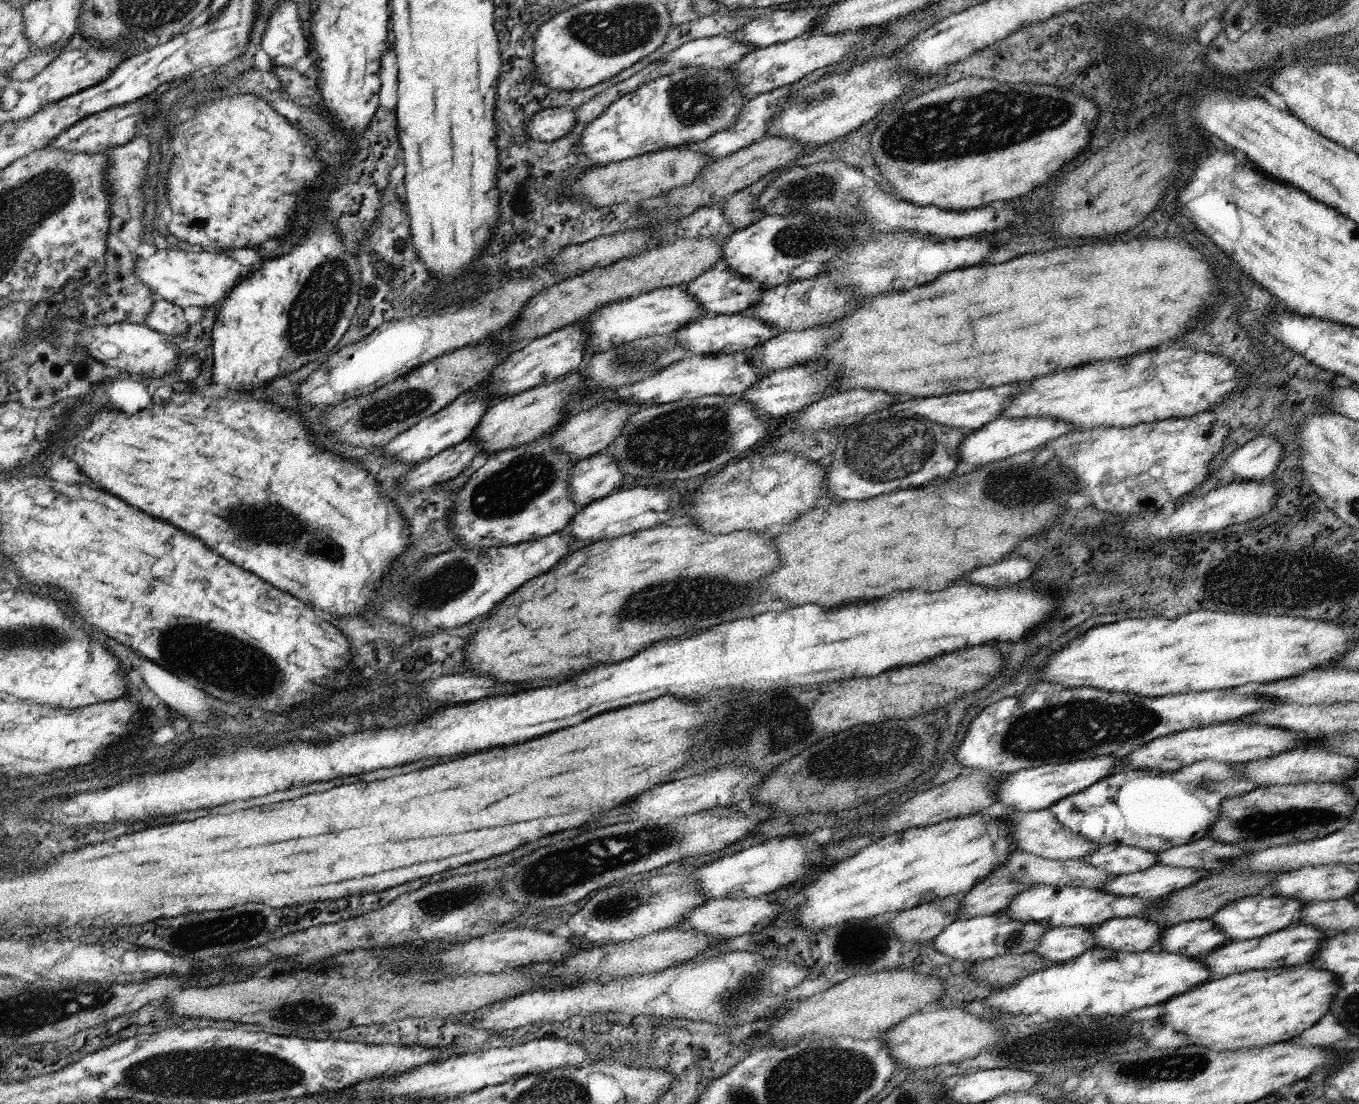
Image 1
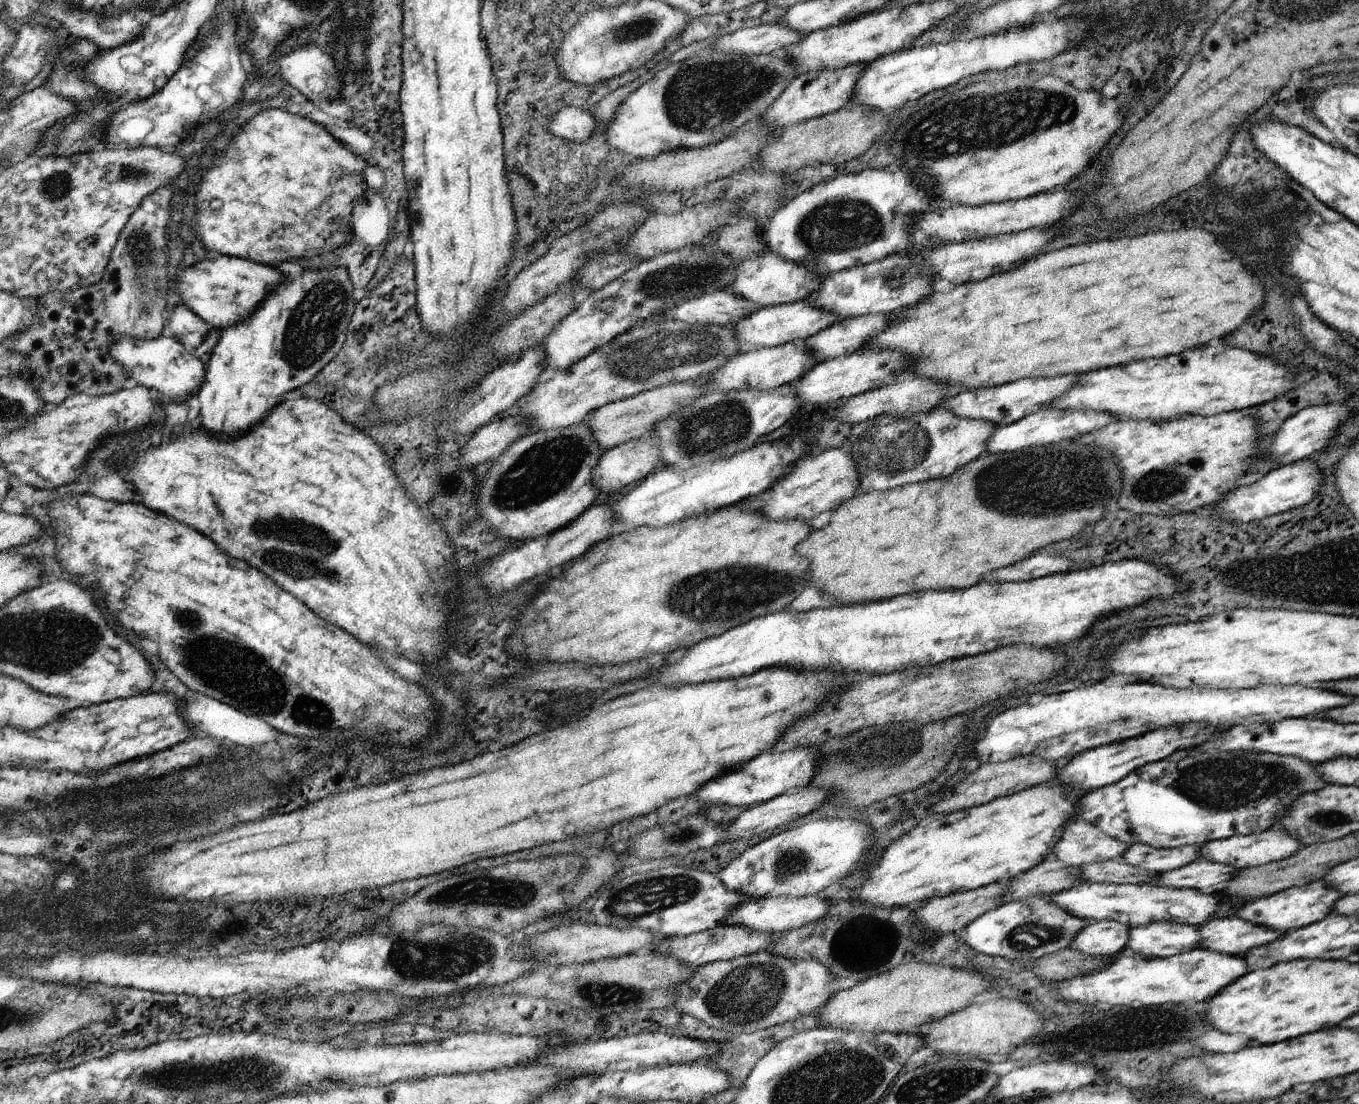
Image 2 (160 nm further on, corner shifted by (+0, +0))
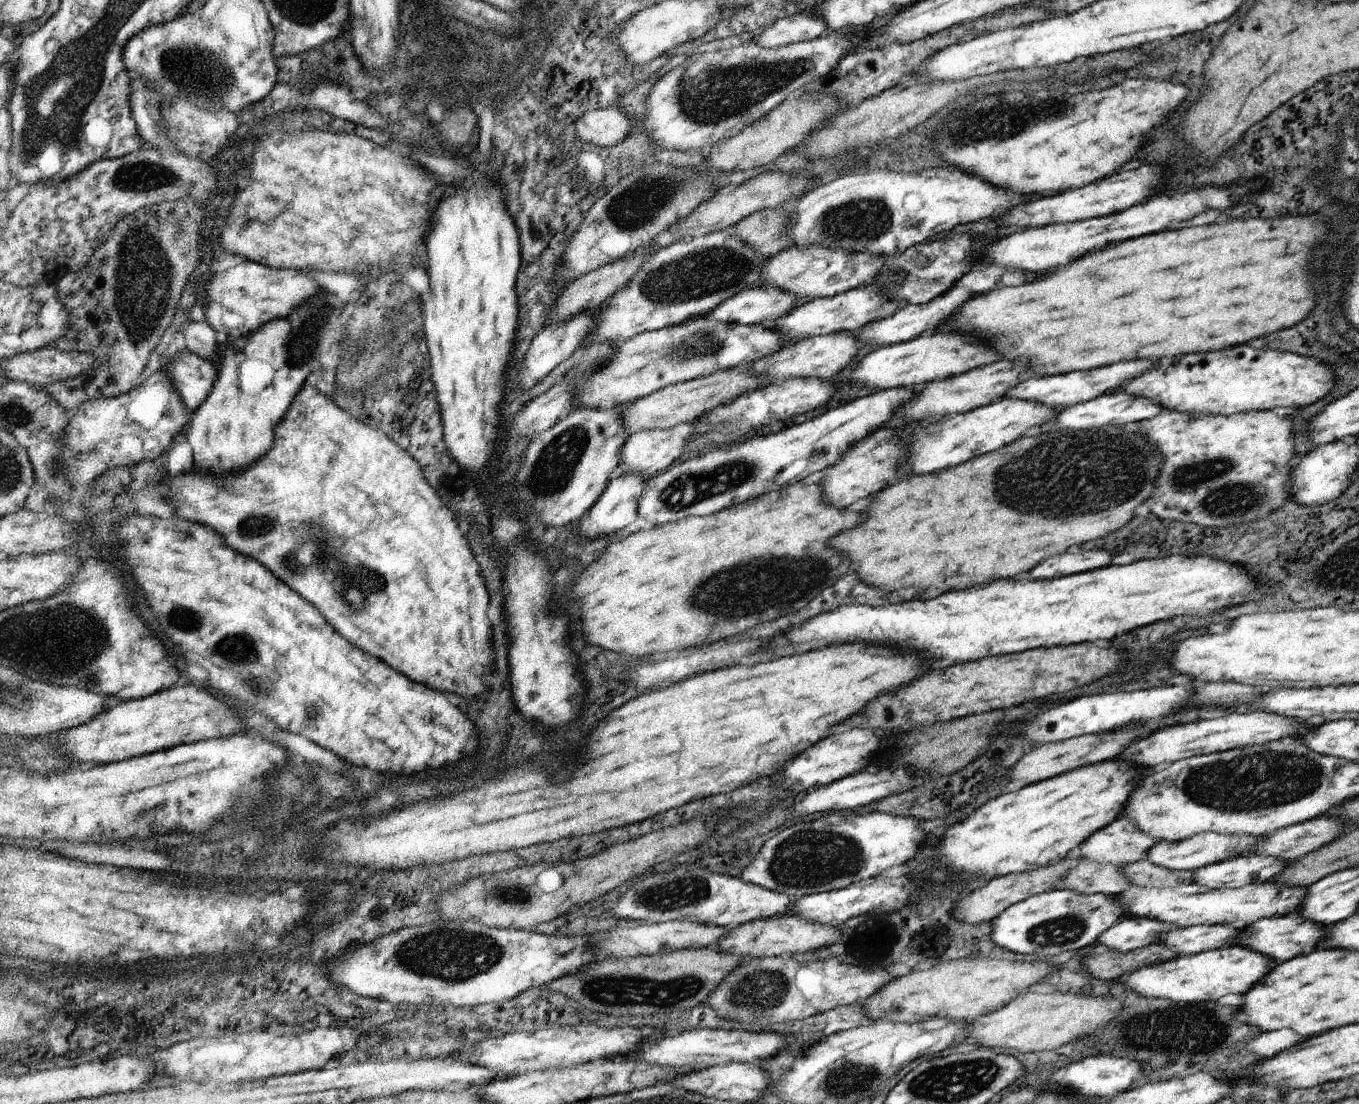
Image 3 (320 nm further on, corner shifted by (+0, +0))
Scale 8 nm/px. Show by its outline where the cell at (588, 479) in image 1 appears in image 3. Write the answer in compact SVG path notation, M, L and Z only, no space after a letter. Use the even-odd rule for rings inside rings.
M681 423L668 429L649 429L629 434L621 450L621 462L617 466L618 473L644 474L650 478L661 473L671 464L679 461L686 452L688 443L694 438L694 424Z

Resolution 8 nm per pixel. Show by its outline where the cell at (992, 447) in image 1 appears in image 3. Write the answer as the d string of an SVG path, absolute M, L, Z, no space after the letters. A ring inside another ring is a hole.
M1111 391L1099 395L1094 399L1065 407L1050 421L1057 424L1058 429L1067 430L1089 430L1101 428L1102 426L1128 426L1141 422L1143 419L1153 418L1156 414L1163 412L1162 406L1155 404L1150 398L1127 394L1123 391Z

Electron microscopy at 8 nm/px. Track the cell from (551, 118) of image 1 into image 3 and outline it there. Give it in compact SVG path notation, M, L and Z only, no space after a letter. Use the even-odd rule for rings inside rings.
M617 106L589 110L575 122L575 132L595 146L613 146L633 130L633 122Z

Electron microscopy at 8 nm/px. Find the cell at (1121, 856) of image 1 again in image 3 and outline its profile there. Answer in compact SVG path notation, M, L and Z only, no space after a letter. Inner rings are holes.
M1204 832L1178 841L1161 841L1155 843L1146 854L1146 859L1157 866L1173 870L1190 870L1231 859L1234 856L1247 855L1258 845L1261 838L1251 835L1228 835L1225 833Z

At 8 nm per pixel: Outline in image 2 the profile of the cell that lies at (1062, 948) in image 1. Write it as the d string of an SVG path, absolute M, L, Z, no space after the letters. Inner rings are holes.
M1102 920L1089 922L1071 942L1080 953L1100 957L1117 955L1130 942L1130 928L1126 924Z

